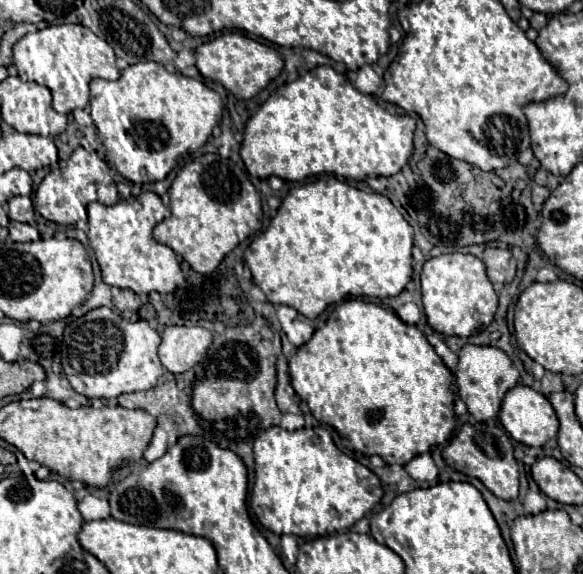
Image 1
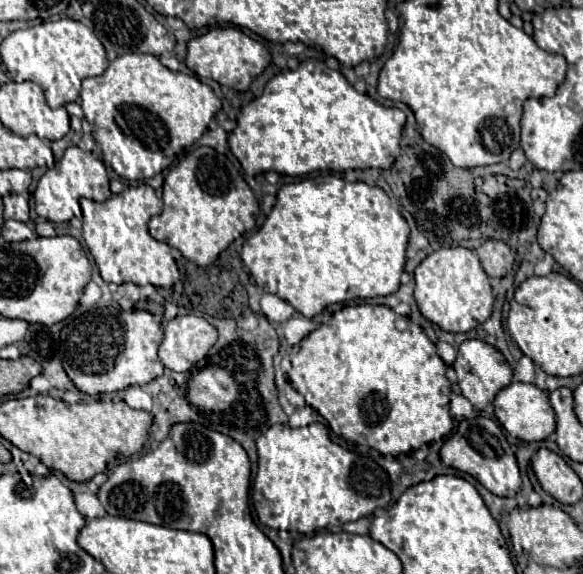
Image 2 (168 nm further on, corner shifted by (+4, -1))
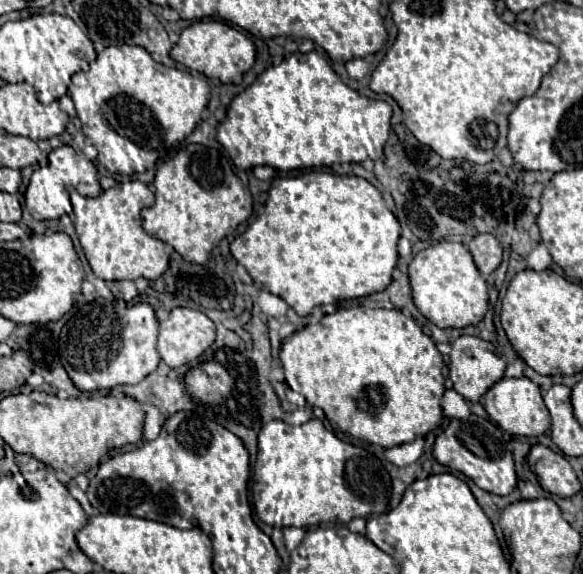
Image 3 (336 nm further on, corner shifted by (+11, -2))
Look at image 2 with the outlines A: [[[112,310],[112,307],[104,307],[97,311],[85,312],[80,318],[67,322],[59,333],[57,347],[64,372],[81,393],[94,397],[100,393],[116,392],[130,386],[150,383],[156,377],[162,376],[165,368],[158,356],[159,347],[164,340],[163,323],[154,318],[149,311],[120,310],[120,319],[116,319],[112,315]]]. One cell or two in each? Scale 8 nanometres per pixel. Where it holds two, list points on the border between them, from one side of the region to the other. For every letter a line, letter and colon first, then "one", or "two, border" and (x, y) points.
A: one

